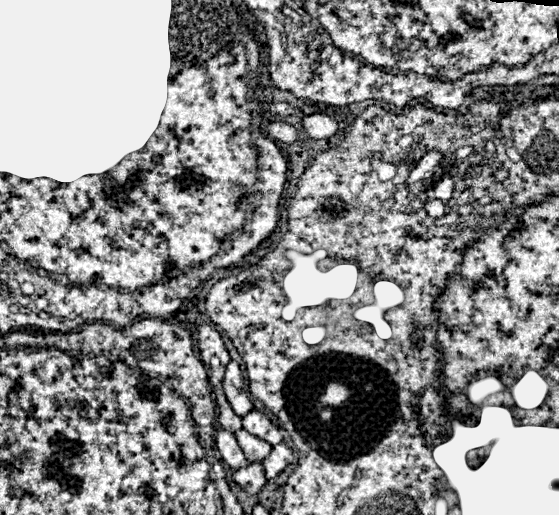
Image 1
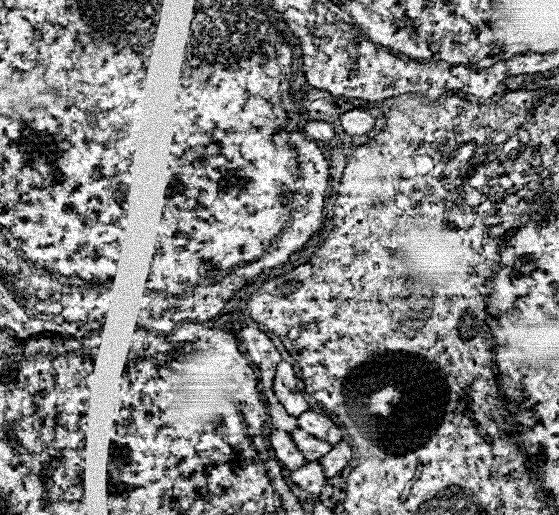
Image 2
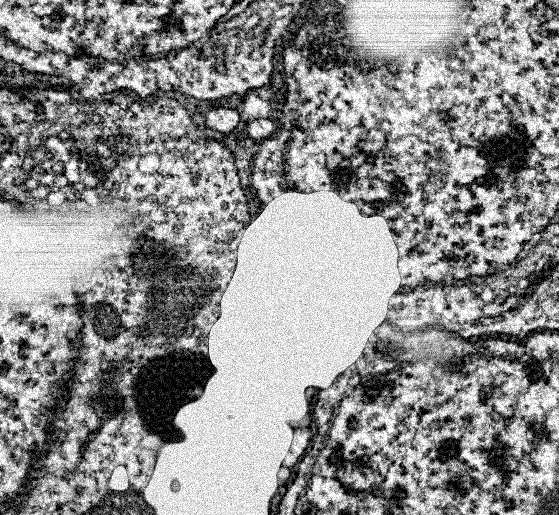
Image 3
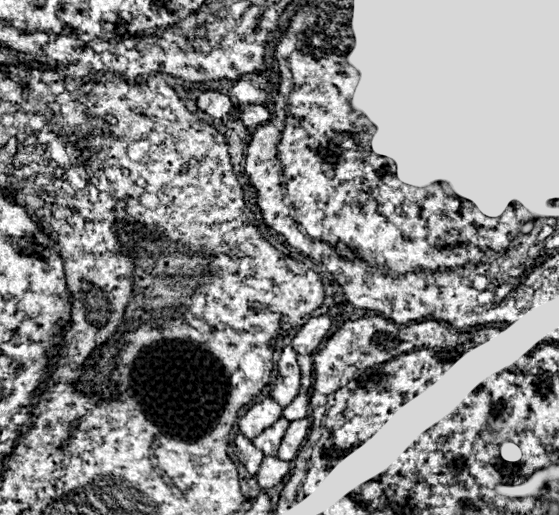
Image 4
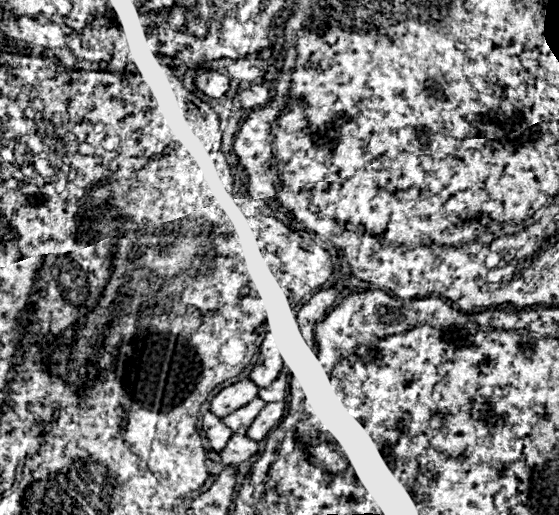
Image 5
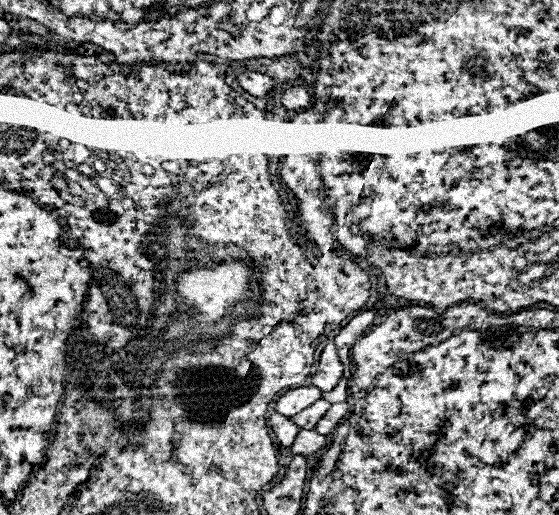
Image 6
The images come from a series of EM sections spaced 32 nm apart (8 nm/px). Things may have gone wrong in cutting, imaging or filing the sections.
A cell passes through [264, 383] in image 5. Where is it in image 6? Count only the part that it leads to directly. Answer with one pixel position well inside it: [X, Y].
[330, 370]

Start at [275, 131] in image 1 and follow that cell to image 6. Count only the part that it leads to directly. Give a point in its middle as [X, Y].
[299, 98]

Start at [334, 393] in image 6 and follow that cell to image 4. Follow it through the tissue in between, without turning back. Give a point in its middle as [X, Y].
[299, 410]

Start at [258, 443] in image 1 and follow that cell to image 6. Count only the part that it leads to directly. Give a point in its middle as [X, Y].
[307, 418]

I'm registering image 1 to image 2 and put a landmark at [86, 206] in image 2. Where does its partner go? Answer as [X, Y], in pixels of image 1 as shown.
[73, 201]

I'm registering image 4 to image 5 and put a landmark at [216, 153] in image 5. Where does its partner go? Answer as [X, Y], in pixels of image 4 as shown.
[229, 174]

